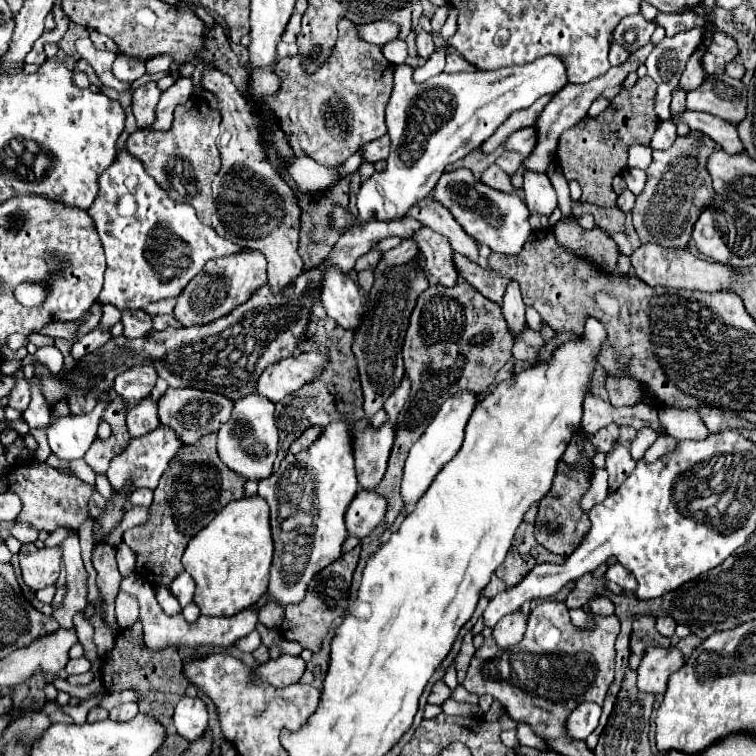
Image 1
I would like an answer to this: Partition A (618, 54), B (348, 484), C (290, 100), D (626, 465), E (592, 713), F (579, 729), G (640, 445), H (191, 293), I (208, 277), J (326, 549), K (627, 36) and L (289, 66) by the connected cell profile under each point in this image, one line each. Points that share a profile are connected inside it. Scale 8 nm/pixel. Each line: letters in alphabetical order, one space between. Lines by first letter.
A
B J
C L
D
E F
G
H I
K

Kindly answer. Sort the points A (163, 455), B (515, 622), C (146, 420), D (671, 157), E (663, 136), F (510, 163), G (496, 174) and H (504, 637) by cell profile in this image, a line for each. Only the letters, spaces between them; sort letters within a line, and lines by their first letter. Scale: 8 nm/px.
A
B H
C
D
E
F
G

